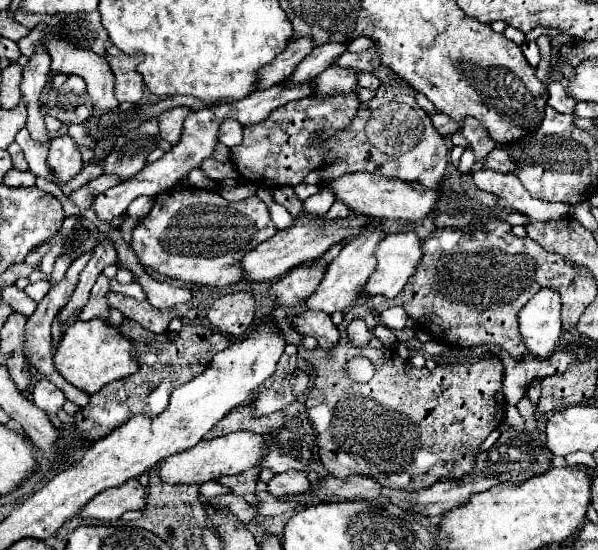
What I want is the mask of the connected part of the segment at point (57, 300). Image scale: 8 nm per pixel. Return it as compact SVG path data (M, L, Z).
M85 253L85 255L81 255L79 259L75 259L75 261L71 263L71 267L67 269L65 277L63 277L57 285L53 285L53 287L49 289L49 293L45 295L45 299L39 303L37 311L27 319L27 325L25 325L25 359L29 359L29 363L31 363L45 379L49 379L57 389L61 389L63 395L65 395L65 399L69 399L69 401L75 403L77 407L85 407L85 405L89 403L89 395L83 393L81 389L73 387L71 383L65 383L65 379L61 379L61 375L55 371L53 359L51 359L51 357L53 357L53 353L51 353L51 321L55 319L57 311L59 311L61 307L65 307L65 299L69 299L69 291L73 291L73 283L77 283L77 275L83 271L83 267L85 267L85 263L87 263L89 259L91 259L91 253Z

